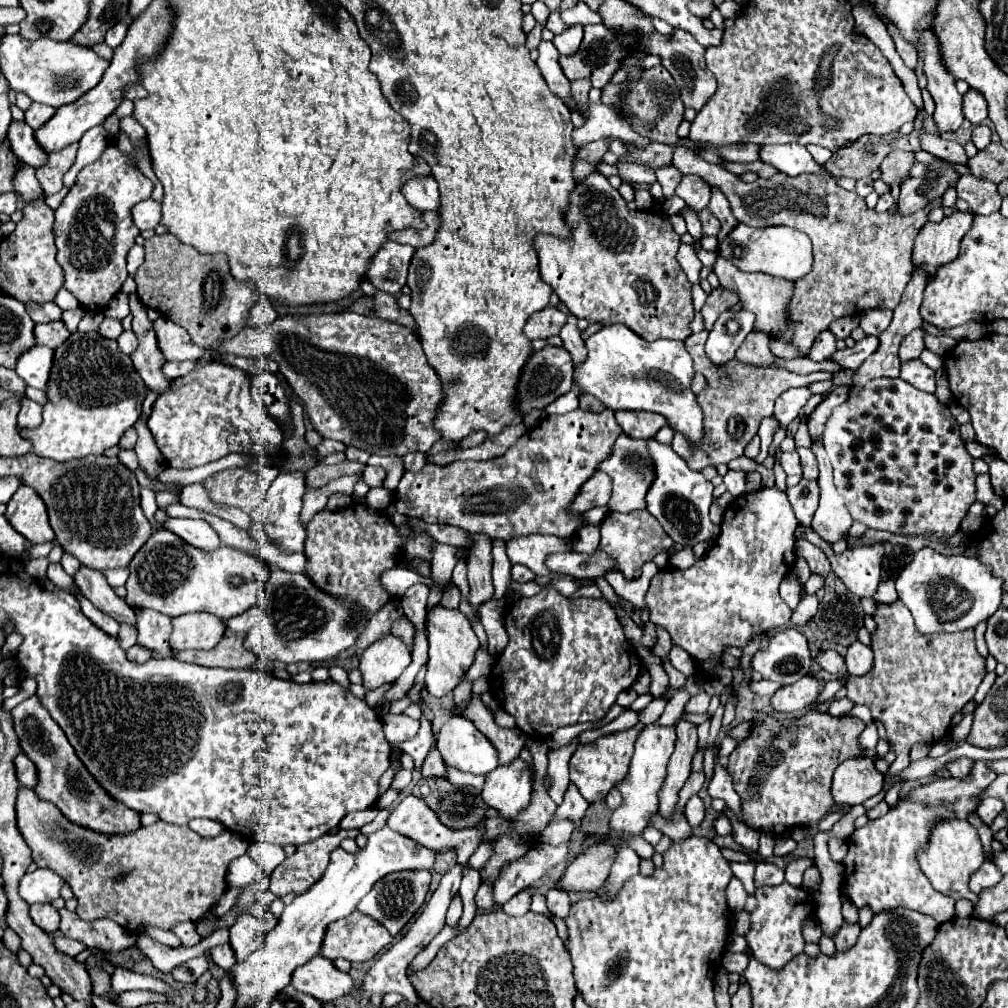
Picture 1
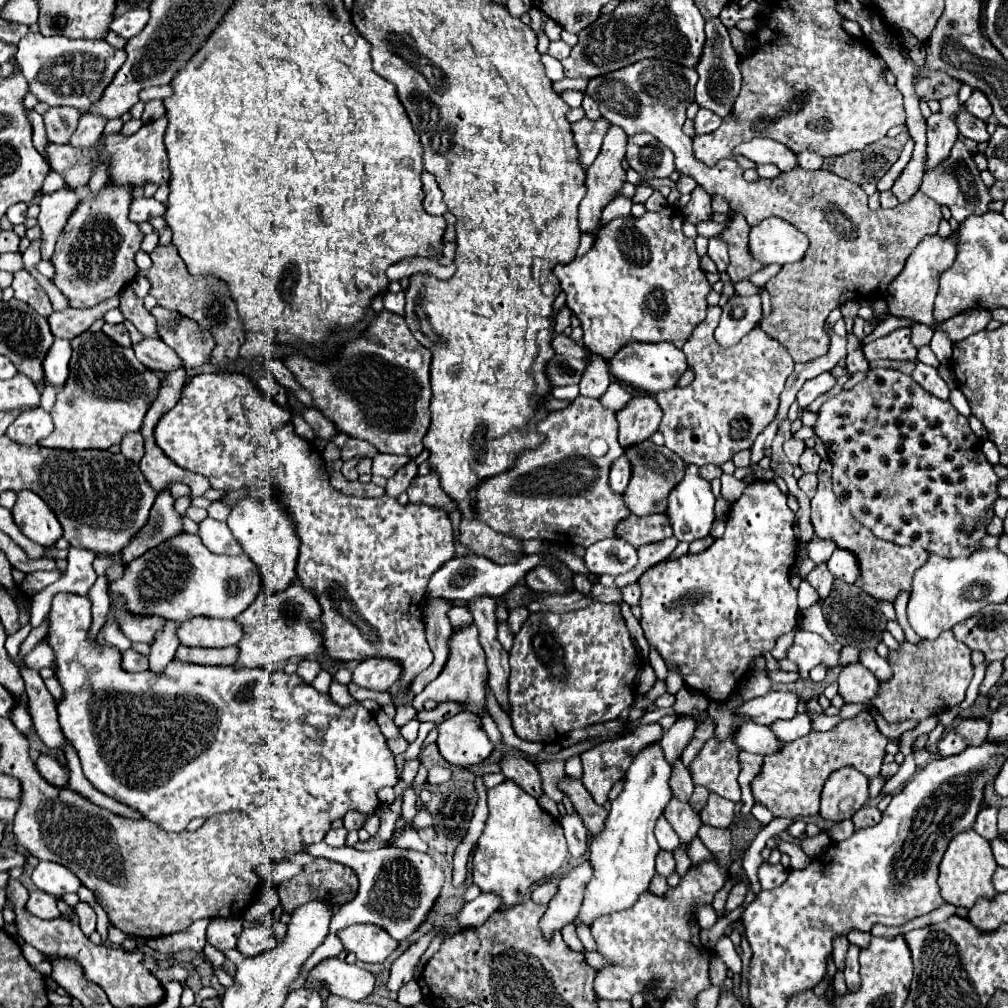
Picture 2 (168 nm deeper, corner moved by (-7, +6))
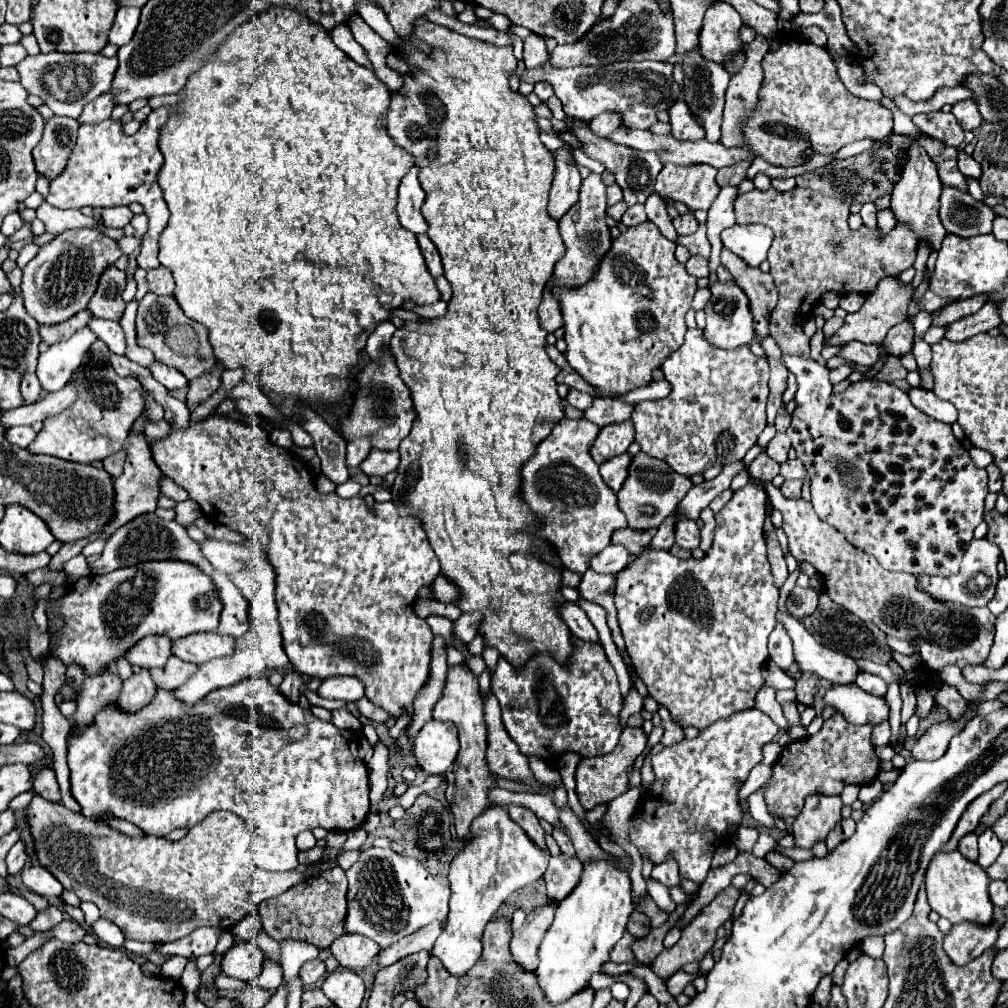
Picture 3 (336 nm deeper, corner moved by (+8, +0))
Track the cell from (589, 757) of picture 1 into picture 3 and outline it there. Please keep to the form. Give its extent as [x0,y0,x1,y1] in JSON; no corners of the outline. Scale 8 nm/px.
[576,728,646,810]

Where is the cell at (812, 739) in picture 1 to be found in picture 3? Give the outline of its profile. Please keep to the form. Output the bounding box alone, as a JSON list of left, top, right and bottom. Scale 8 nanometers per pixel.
[762,712,878,818]

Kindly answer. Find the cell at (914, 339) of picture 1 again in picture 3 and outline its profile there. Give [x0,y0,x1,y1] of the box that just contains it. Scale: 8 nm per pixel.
[828,342,880,368]

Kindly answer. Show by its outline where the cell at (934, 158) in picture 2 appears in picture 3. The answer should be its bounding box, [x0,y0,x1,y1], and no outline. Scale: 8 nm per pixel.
[890,140,946,250]

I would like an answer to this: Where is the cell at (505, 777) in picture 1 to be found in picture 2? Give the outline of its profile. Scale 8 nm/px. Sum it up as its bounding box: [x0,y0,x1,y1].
[473,780,567,906]

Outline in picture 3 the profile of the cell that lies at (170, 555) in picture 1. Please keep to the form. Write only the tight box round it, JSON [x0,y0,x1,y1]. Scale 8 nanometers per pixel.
[54,560,222,674]

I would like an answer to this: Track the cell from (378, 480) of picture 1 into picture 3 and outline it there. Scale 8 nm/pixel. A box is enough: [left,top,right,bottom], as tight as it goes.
[360,450,400,478]

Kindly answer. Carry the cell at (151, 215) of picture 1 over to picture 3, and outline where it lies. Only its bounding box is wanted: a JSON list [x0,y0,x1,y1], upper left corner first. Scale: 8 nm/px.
[102,206,132,228]

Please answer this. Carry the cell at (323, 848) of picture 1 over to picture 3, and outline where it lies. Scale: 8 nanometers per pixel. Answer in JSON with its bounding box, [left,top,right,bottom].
[258,868,346,948]

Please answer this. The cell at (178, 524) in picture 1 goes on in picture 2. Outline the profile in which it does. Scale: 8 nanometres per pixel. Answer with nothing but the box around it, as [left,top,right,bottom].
[199,518,243,556]

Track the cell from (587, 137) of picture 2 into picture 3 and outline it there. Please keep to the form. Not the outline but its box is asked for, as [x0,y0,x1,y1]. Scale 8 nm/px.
[550,142,582,220]

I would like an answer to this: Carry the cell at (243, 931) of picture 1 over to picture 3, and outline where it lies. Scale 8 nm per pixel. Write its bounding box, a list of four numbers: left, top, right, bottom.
[222,942,264,982]

